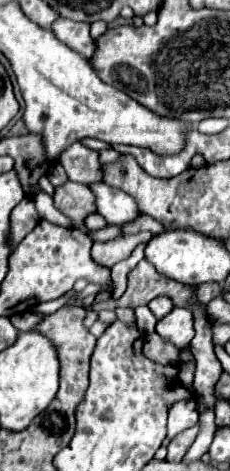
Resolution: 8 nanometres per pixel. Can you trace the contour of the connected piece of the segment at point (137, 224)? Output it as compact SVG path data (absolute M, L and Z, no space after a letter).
M142 215L142 217L138 217L138 219L132 219L132 221L128 221L128 223L122 223L122 225L118 225L120 229L122 229L122 233L140 233L140 231L150 231L150 233L162 233L162 231L166 231L158 221L154 221L152 217L148 217L148 215Z

